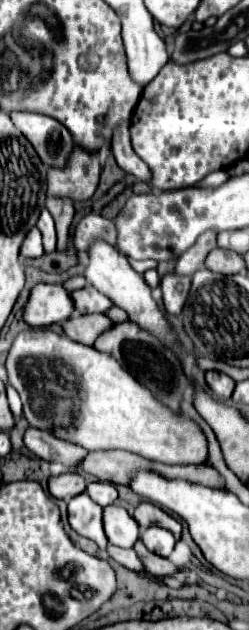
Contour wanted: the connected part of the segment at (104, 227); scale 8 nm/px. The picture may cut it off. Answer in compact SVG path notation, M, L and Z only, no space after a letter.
M100 215L82 217L82 221L78 223L78 227L74 231L74 247L76 247L78 255L84 255L90 241L94 237L98 237L98 235L100 235L100 239L114 245L116 243L116 227L114 227L114 223L100 217Z

